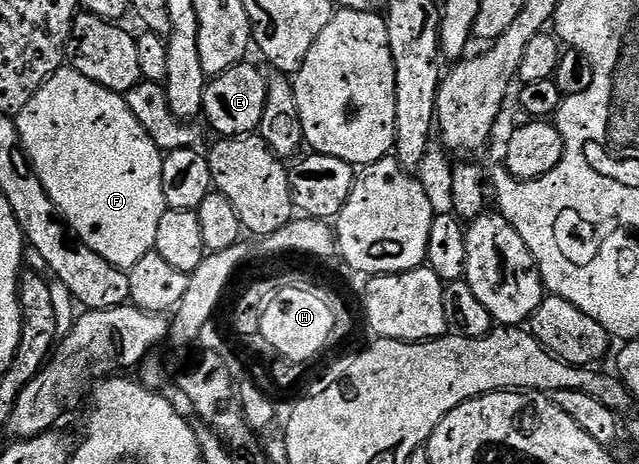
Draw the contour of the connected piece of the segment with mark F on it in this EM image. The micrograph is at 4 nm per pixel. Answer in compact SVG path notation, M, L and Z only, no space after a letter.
M64 67L41 86L33 99L29 99L27 106L17 114L17 124L27 160L41 179L49 199L57 203L59 216L83 244L97 251L101 259L109 259L109 263L128 271L137 259L154 250L157 226L161 223L161 215L168 210L163 190L165 153L149 139L145 127L141 127L120 94L93 83L93 79L85 79L76 69Z

